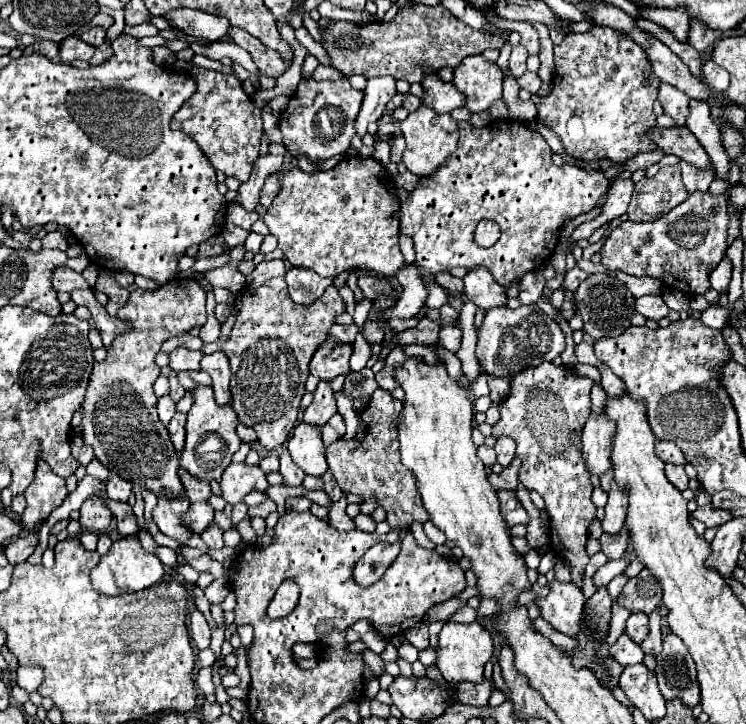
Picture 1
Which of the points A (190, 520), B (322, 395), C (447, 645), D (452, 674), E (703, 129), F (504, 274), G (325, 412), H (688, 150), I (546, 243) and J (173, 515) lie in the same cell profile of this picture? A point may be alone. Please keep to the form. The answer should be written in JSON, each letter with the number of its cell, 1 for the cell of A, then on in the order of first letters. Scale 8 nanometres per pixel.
{"A":1,"B":2,"C":3,"D":3,"E":4,"F":5,"G":2,"H":6,"I":5,"J":7}

